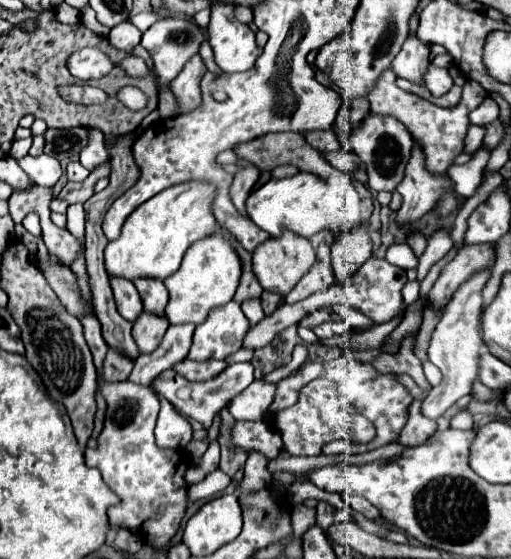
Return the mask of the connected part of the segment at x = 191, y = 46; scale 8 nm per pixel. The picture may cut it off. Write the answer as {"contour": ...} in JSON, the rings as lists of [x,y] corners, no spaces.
{"contour":[[[161,19],[143,33],[141,45],[149,51],[153,59],[153,71],[157,77],[159,91],[165,91],[165,85],[181,73],[181,67],[185,67],[185,63],[199,53],[199,47],[205,39],[207,39],[205,29],[199,29],[195,21],[185,21],[185,19]]]}

